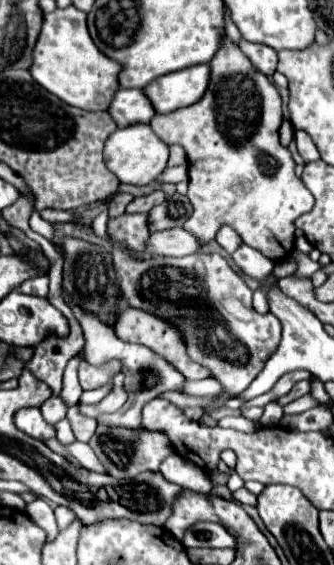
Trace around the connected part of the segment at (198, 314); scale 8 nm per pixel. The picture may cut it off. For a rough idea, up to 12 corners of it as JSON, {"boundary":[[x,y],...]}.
{"boundary":[[146,214],[108,220],[130,308],[182,330],[222,384],[212,414],[280,344],[220,254],[146,250]]}

